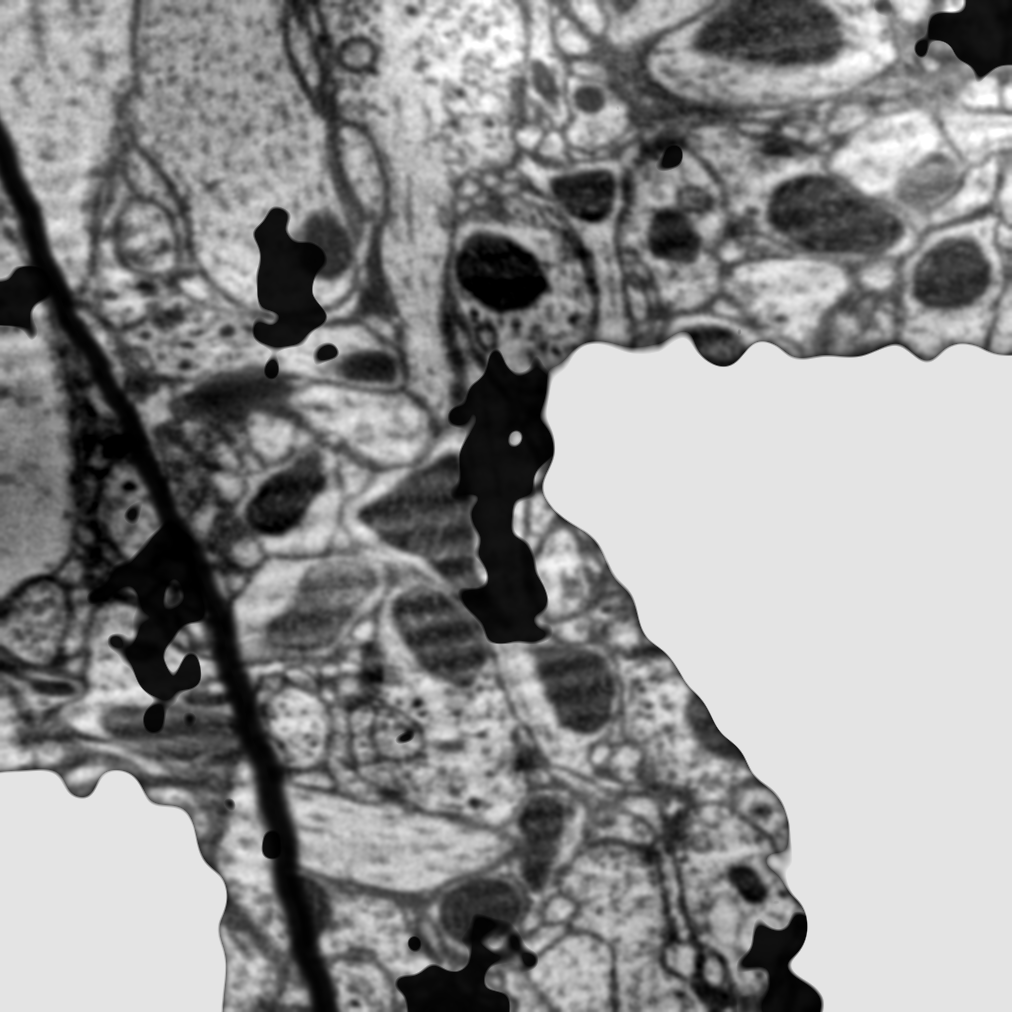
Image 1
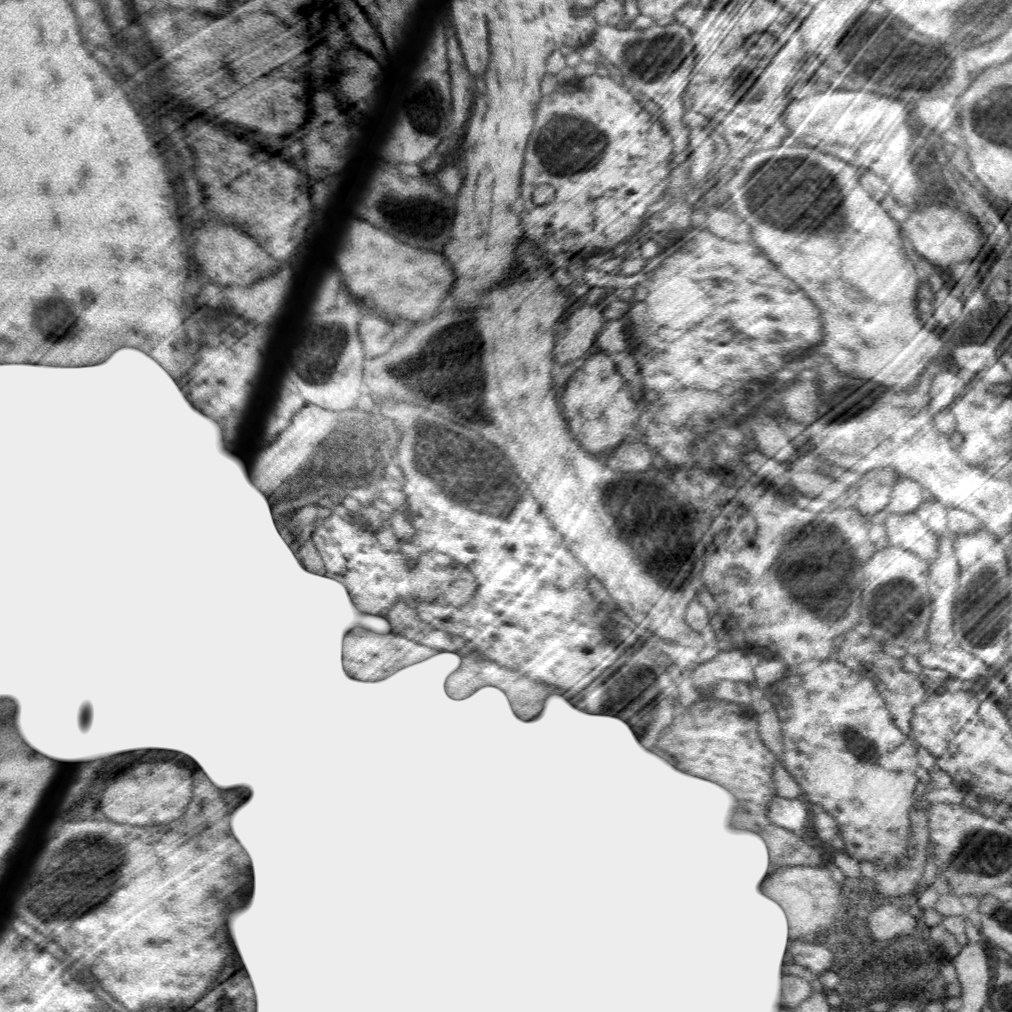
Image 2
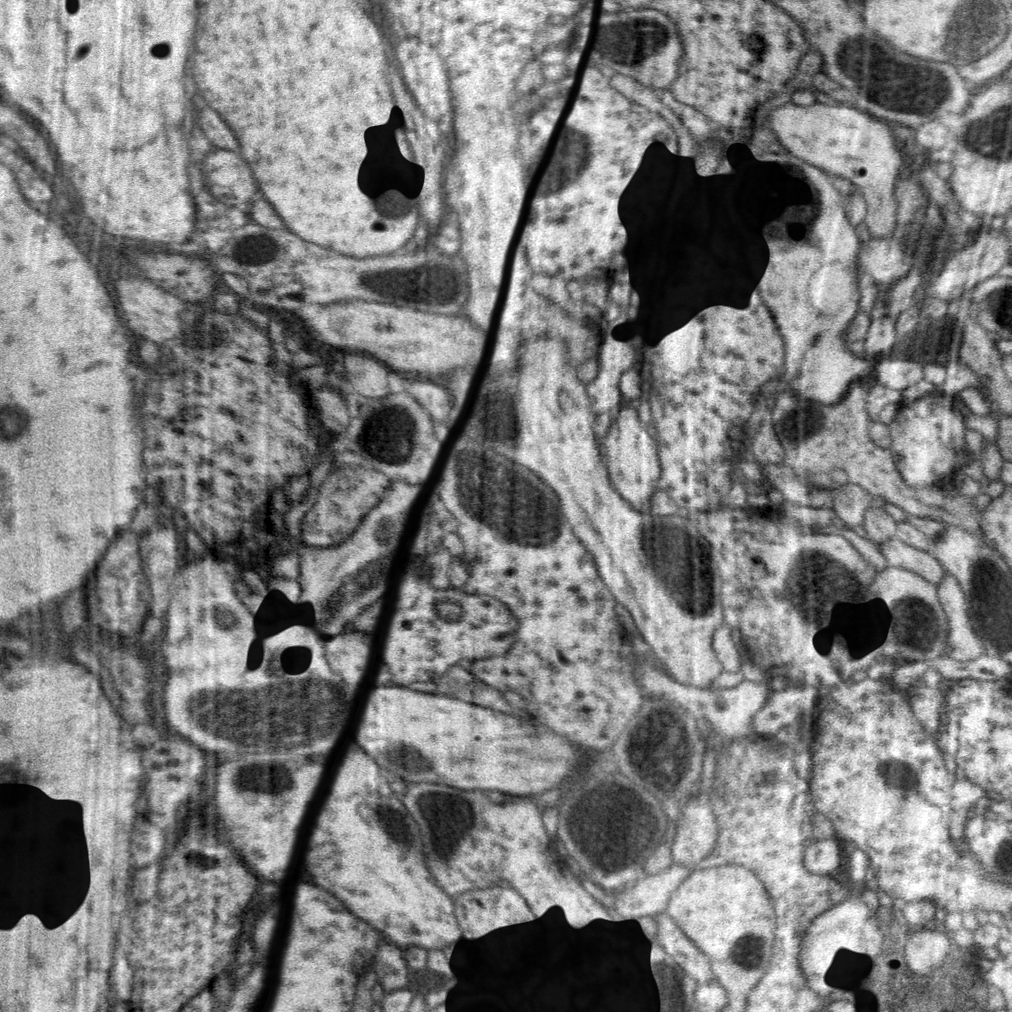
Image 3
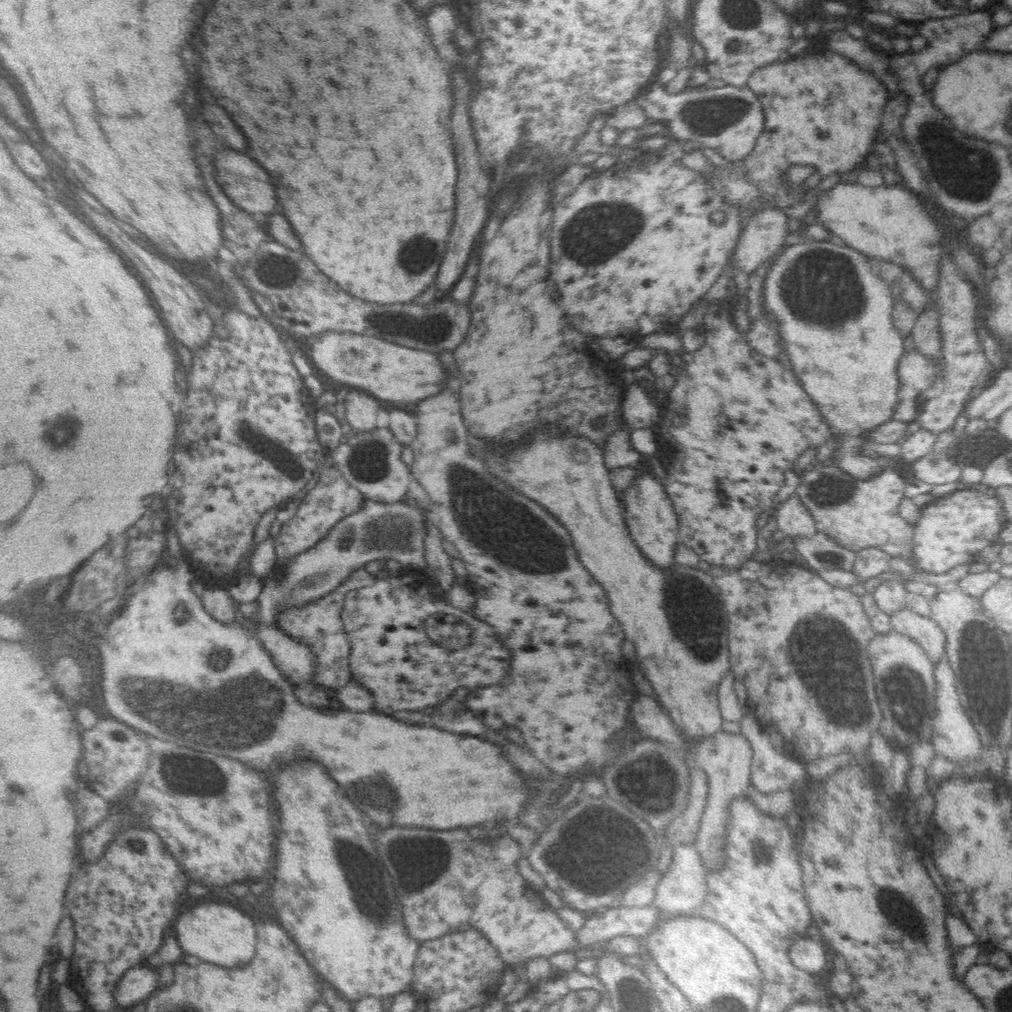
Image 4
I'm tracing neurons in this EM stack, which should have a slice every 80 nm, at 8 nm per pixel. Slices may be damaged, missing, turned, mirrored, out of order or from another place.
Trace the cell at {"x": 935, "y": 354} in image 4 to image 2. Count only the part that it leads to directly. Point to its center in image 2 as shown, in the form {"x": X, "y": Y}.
{"x": 869, "y": 131}

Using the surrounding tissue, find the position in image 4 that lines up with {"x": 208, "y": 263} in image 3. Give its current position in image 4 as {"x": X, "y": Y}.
{"x": 234, "y": 277}

